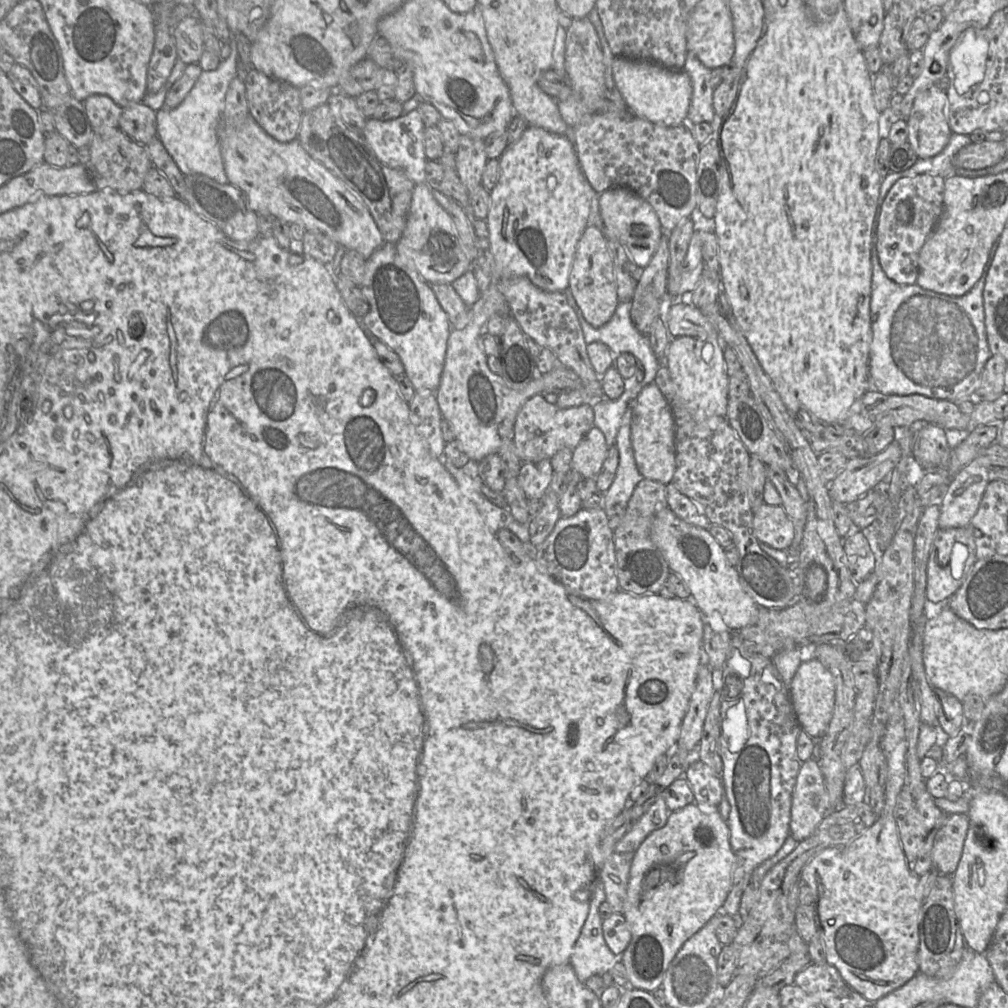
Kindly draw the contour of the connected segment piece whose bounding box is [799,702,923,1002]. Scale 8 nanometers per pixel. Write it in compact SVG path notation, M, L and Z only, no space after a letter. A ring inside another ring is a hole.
M894 702L890 709L880 745L888 767L886 799L881 815L874 825L849 844L827 847L815 855L803 867L799 879L808 884L813 896L814 919L817 932L824 943L827 964L837 969L849 987L872 1002L904 985L919 971L917 953L923 903L919 877L908 866L894 818L897 797L906 784L908 750L904 717L897 702Z

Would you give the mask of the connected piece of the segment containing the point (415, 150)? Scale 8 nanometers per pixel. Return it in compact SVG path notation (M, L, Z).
M418 109L402 116L381 121L373 117L366 120L362 135L377 159L390 168L402 170L415 184L425 183L427 157L424 148L425 125Z

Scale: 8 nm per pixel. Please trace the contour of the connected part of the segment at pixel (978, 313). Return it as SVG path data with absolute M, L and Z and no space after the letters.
M876 233L871 244L871 300L870 318L872 340L869 351L870 389L885 395L922 395L928 398L960 402L970 400L973 404L982 401L974 397L980 384L983 368L992 356L986 336L983 290L991 266L988 261L977 283L962 296L948 296L925 290L914 284L898 284L884 273L877 255Z

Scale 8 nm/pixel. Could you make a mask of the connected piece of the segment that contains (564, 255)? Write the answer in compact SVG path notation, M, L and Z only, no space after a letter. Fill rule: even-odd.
M529 125L520 139L508 145L498 160L500 177L490 192L491 205L485 219L498 279L525 276L540 289L563 292L569 287L578 241L589 225L595 191L581 169L574 146L565 135Z

